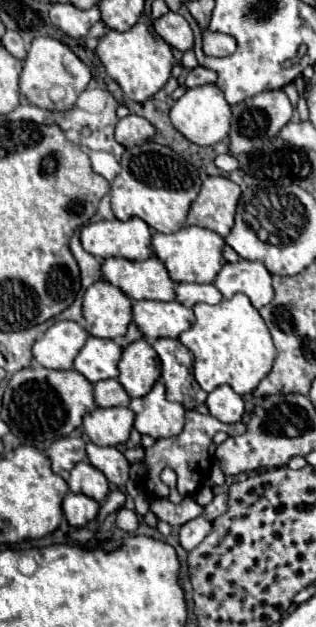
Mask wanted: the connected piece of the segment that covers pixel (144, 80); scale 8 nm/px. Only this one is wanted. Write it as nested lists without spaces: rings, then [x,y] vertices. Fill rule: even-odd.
[[[145,21],[135,23],[129,31],[123,31],[123,33],[109,29],[99,39],[95,53],[101,59],[107,75],[119,83],[119,87],[129,99],[137,103],[147,101],[159,89],[165,87],[167,79],[171,77],[171,67],[175,63],[171,47]]]

